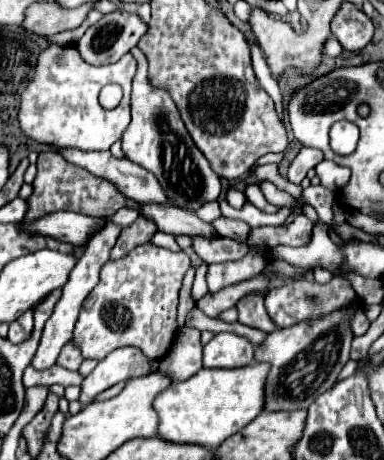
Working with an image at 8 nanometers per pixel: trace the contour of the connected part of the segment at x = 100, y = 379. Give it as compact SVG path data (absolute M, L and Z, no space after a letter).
M135 347L115 349L103 361L99 361L99 365L93 369L89 377L83 379L79 403L87 405L111 385L131 379L131 377L149 375L155 369L157 369L157 363L147 359L139 349Z

